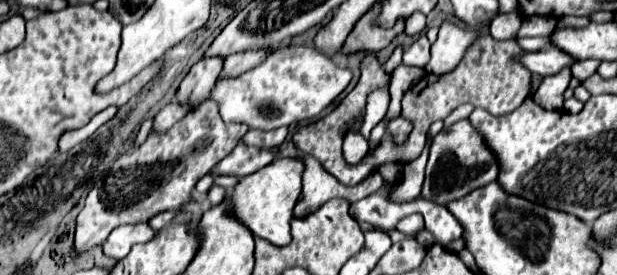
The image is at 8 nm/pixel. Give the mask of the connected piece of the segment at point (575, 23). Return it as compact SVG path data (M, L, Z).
M560 17L556 27L586 27L590 23L588 17Z

